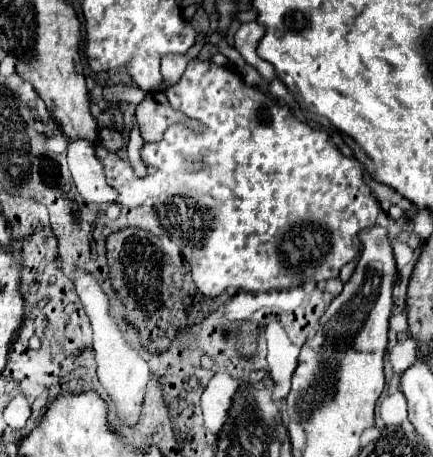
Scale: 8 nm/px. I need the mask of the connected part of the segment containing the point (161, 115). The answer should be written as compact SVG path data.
M149 93L139 105L137 105L137 121L141 129L141 137L145 141L161 141L161 135L167 131L169 125L185 123L191 131L201 131L201 123L191 121L183 113L171 109L167 97L163 93Z

